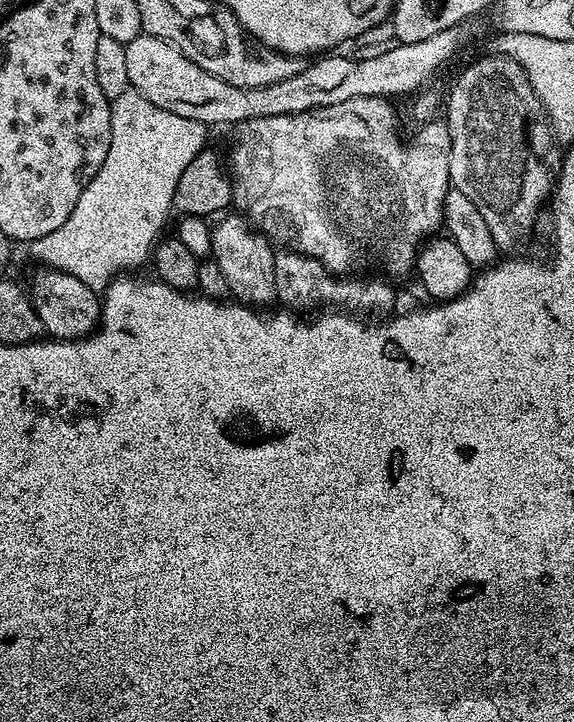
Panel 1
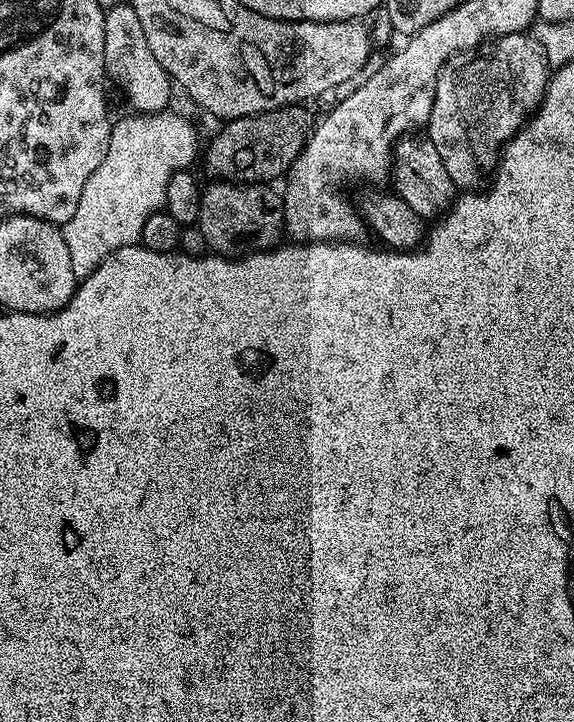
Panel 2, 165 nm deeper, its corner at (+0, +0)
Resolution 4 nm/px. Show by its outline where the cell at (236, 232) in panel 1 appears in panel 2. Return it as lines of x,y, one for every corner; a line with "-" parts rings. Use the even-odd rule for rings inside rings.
220,180
200,193
199,225
213,253
229,258
237,255
236,244
249,244
252,250
267,250
281,243
284,231
284,198
267,183
237,184

